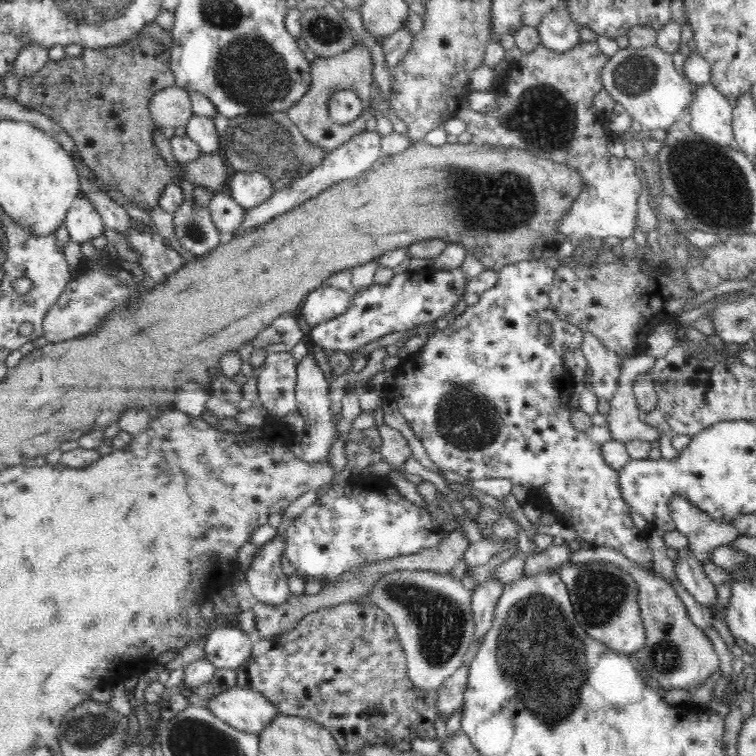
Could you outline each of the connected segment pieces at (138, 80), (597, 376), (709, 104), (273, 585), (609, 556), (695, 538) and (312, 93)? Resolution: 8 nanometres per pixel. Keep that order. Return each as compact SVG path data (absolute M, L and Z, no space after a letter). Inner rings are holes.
M156 22L147 25L132 39L106 48L84 48L80 56L68 56L60 62L51 59L32 76L26 76L20 84L16 100L26 108L37 110L57 122L74 141L77 154L90 167L100 182L112 186L145 211L158 206L162 190L176 178L189 180L195 186L205 186L216 192L226 191L230 172L224 158L218 153L203 153L196 160L183 163L181 169L172 169L158 152L153 139L155 122L149 113L150 100L163 89L175 86L176 80L171 71L172 35Z
M584 332L583 335L580 348L592 372L589 387L598 399L610 399L618 388L622 368L621 357L608 350L593 334Z
M712 84L700 85L688 108L690 128L700 136L738 150L732 128L733 108Z
M274 534L272 542L258 546L256 558L246 574L246 582L258 602L280 606L290 598L288 577L282 571L285 540Z
M590 546L588 549L574 551L570 564L590 562L607 562L616 564L624 572L628 572L638 587L638 602L646 633L645 645L632 654L634 660L642 662L641 670L646 670L650 678L654 678L663 689L684 688L693 693L720 668L720 658L712 645L712 641L690 620L686 605L668 581L646 571L632 563L616 549Z
M674 497L668 504L675 528L688 538L688 547L701 565L711 562L710 552L732 544L740 531L728 522L714 520L706 512L698 511L685 497Z
M354 45L348 49L348 52L336 54L332 58L316 58L310 62L310 77L312 77L312 85L309 92L303 97L303 100L290 106L286 110L286 114L290 120L300 129L300 132L306 137L308 142L319 146L326 153L338 148L340 144L344 144L367 128L369 121L374 119L374 109L370 106L372 96L372 69L374 68L374 60L372 53L365 45ZM340 90L352 90L357 93L364 103L362 114L348 124L335 126L334 122L328 117L328 101L333 94Z

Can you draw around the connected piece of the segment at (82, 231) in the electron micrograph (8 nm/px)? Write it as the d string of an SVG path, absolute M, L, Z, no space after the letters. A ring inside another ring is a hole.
M82 196L74 199L64 218L63 226L69 238L80 244L90 242L106 231L100 213L96 211L90 199Z

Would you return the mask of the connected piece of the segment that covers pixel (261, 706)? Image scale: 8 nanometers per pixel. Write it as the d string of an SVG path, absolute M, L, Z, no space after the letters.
M238 686L202 703L231 727L256 735L279 715L274 704L262 693Z

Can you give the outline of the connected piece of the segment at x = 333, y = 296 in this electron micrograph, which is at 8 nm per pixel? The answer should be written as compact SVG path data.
M322 286L312 290L304 298L304 302L296 314L300 318L304 330L309 331L310 328L321 322L344 314L352 306L354 300L352 291Z

